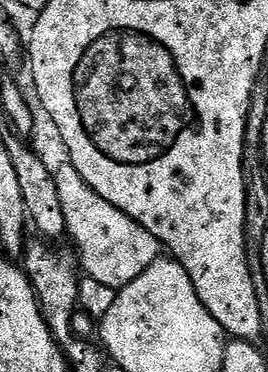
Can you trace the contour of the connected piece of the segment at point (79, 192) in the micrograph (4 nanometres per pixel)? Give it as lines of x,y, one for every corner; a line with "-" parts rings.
71,163
63,166
55,173
59,186
59,202
63,206
63,218
67,218
65,227
68,239
75,249
80,267
97,284
105,288
120,290
139,276
155,262
163,252
159,241
150,232
143,230
139,222
135,222
123,210
111,206
75,170

